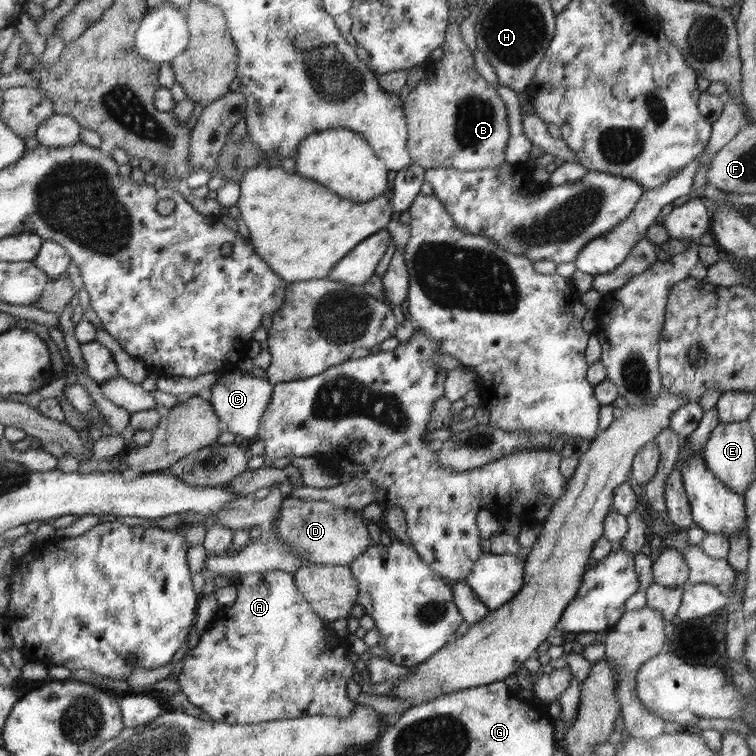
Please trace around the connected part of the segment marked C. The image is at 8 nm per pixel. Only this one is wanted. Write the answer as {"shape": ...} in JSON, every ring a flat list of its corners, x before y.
{"shape":[[239,368,222,373,222,379,212,387,210,401,222,422,223,430,236,434,242,443,255,439,259,434,263,416,271,404,274,388,268,380,244,373]]}

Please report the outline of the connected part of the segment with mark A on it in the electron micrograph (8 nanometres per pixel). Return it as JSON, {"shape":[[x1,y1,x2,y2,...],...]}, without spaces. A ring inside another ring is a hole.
{"shape":[[270,570,263,574,238,576,234,582,237,588,237,597,234,604,231,607,226,607,226,610,224,610,224,614,226,614,224,622,212,622,205,633,199,636,200,640,198,644,186,654,180,675,177,676,180,691,187,696,188,700,194,704,194,706,197,706,200,710,209,714,212,721,231,725,247,725,316,715,346,718,346,716,350,716,355,710,354,702,346,696,346,682,348,682,348,678,352,678,352,674,354,674,354,662,352,663,352,668,348,668,348,674,344,674,346,680,334,680,334,676,326,674,326,670,318,666,318,664,320,664,320,662,318,662,318,656,330,650,330,648,326,646,326,638,328,638,326,624,324,624,324,620,322,620,319,613,315,612,314,606,306,599,303,593,299,591,298,585,294,584,295,578,292,578,292,575,293,574,288,574,288,572,283,572,282,570]]}

